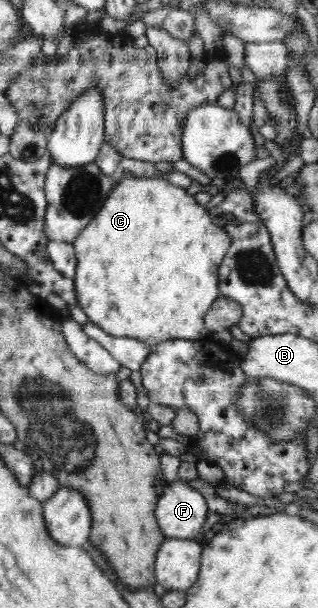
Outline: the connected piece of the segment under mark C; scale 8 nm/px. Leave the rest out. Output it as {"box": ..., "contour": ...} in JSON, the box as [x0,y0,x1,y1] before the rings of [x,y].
{"box":[73,172,231,348],"contour":[[[124,172],[117,175],[116,178],[117,184],[111,190],[109,198],[104,200],[98,215],[80,231],[74,242],[77,268],[73,277],[79,308],[87,314],[89,322],[101,327],[109,335],[137,338],[145,341],[151,348],[155,348],[160,342],[169,339],[183,338],[195,341],[209,338],[209,333],[204,325],[205,313],[215,302],[215,299],[220,296],[218,270],[229,250],[231,237],[225,228],[218,227],[213,223],[214,215],[205,209],[205,205],[197,203],[194,196],[187,194],[185,188],[170,184],[165,177],[137,177],[137,175]]]}

